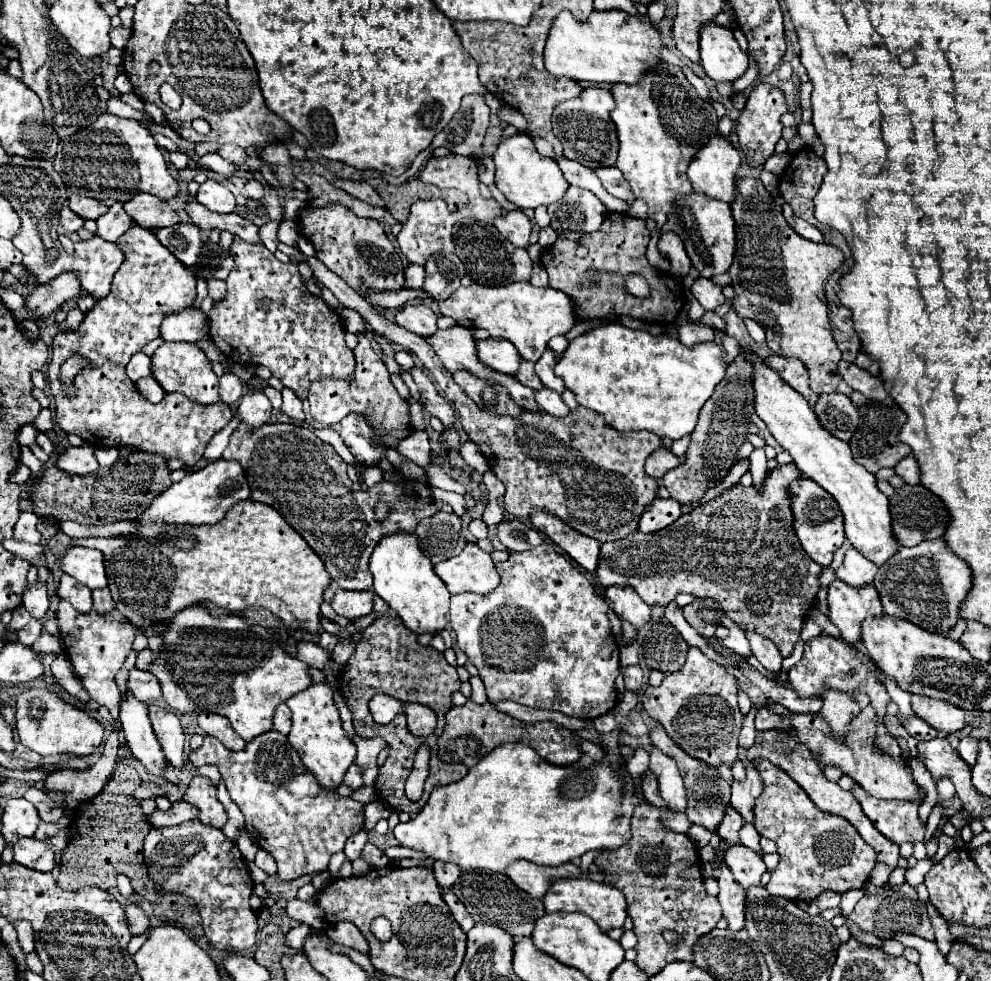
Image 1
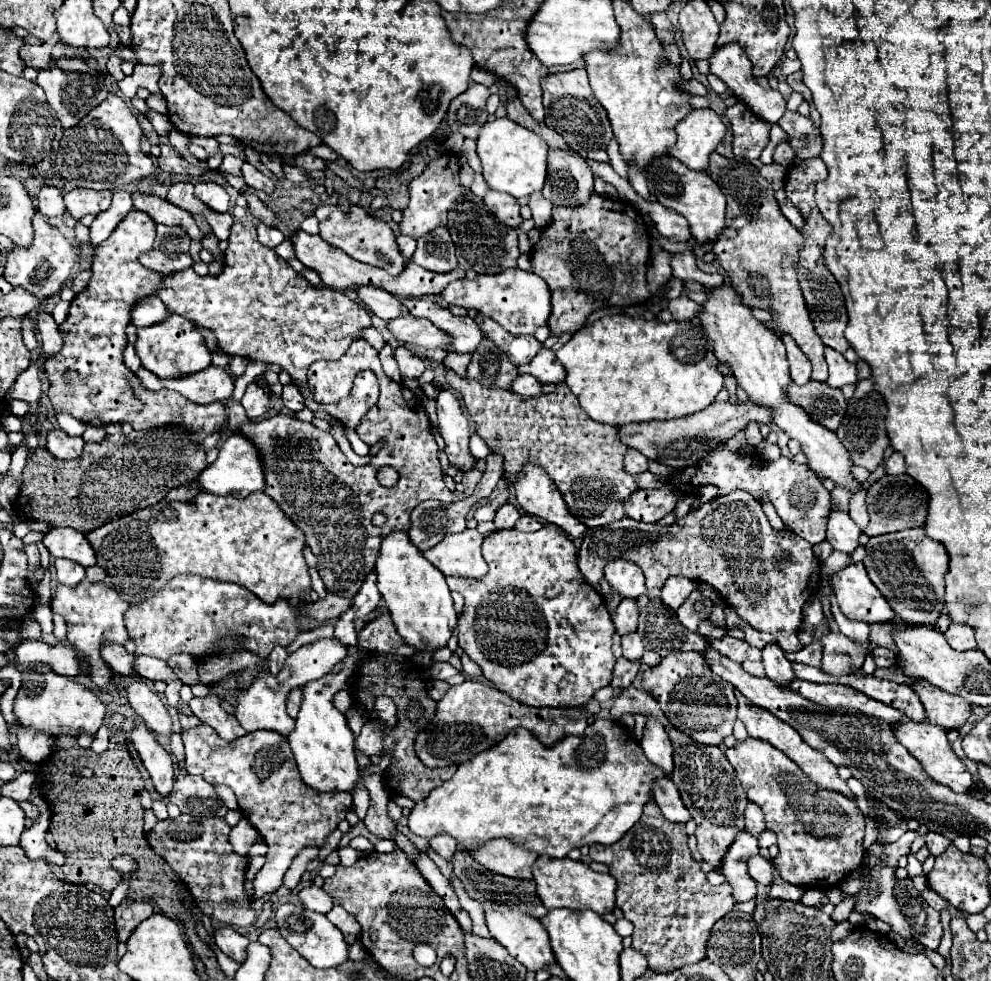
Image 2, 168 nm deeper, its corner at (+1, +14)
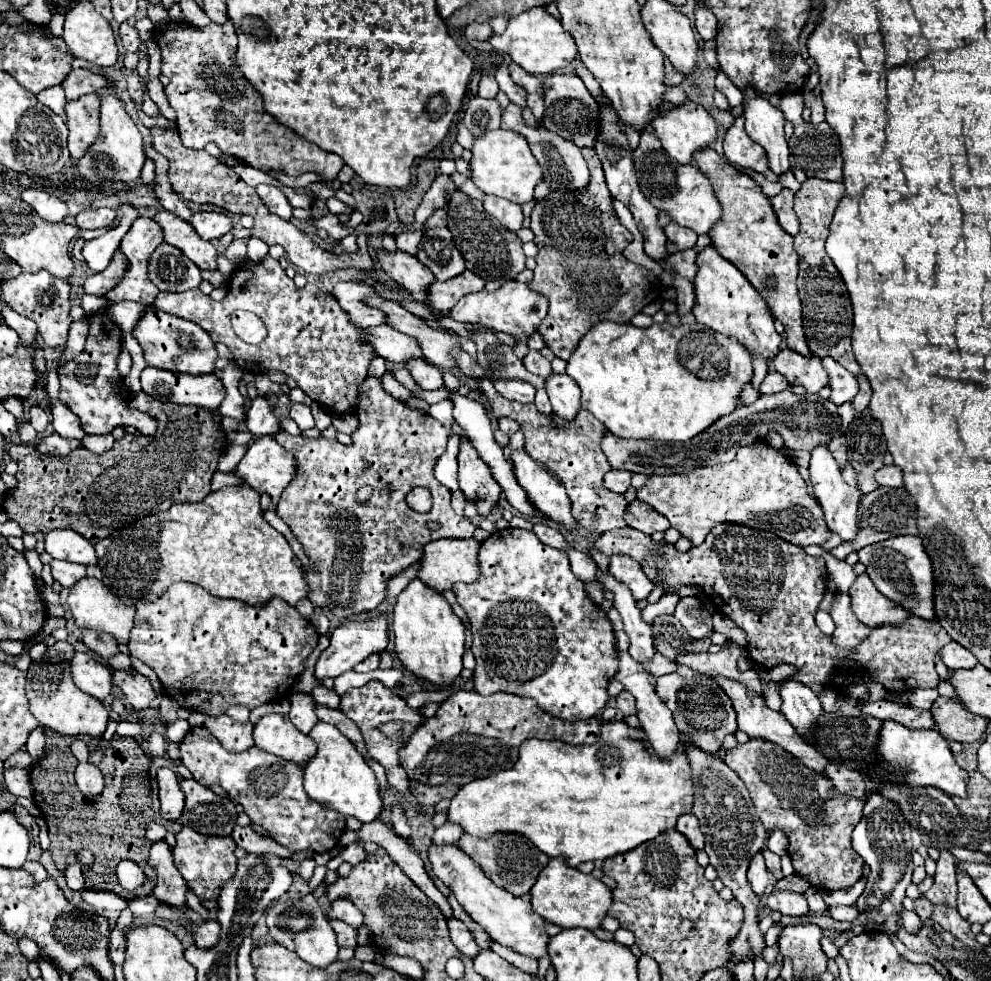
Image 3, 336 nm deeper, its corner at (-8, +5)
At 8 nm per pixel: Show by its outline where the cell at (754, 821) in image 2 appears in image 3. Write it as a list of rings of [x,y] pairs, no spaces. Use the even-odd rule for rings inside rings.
[[[764,848],[764,850],[762,850],[762,854],[764,854],[764,860],[766,860],[768,870],[772,870],[778,878],[782,878],[782,872],[780,872],[780,856],[778,856],[778,854],[774,854],[774,852],[770,852],[768,848]]]

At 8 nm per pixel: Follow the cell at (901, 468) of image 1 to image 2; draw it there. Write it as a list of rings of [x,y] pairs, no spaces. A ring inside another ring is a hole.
[[[893,451],[891,457],[887,457],[887,459],[883,461],[883,467],[885,467],[885,471],[887,471],[889,475],[905,473],[905,461],[903,461],[901,453],[897,453],[897,451]]]

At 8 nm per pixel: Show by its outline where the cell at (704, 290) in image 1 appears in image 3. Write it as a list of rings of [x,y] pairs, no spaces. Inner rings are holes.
[[[684,250],[684,252],[676,252],[676,254],[668,254],[666,258],[662,258],[662,268],[666,270],[674,270],[676,274],[680,274],[686,280],[694,280],[698,274],[698,264],[696,264],[696,252],[694,250]]]

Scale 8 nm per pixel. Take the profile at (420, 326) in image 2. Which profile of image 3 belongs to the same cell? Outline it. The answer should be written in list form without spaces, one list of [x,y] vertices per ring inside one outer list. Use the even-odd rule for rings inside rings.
[[[388,324],[364,330],[364,342],[370,342],[376,354],[390,362],[408,362],[414,358],[422,358],[422,348],[418,340],[394,330]]]

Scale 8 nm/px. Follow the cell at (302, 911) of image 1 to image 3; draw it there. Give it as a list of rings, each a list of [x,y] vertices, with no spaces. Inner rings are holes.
[[[338,898],[330,904],[330,910],[328,910],[328,920],[344,920],[348,922],[350,926],[358,928],[362,924],[362,912],[350,902],[350,900],[344,900],[344,898]]]

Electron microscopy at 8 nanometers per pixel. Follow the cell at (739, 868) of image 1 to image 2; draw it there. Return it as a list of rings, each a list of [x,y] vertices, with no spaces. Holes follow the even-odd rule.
[[[755,855],[747,861],[747,867],[749,867],[749,875],[761,883],[761,885],[773,885],[775,877],[773,877],[773,867],[767,859],[763,859],[761,855]]]

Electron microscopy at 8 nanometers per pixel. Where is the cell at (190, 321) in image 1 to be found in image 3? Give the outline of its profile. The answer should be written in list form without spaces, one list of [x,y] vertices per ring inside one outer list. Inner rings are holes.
[[[120,302],[114,306],[114,310],[110,310],[110,314],[114,314],[114,322],[122,326],[122,332],[132,332],[140,318],[146,314],[146,308],[148,306],[140,302]]]

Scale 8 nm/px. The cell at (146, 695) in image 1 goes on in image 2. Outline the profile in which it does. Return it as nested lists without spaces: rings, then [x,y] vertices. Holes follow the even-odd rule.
[[[107,643],[101,645],[101,659],[119,675],[133,675],[133,655],[123,645]]]

